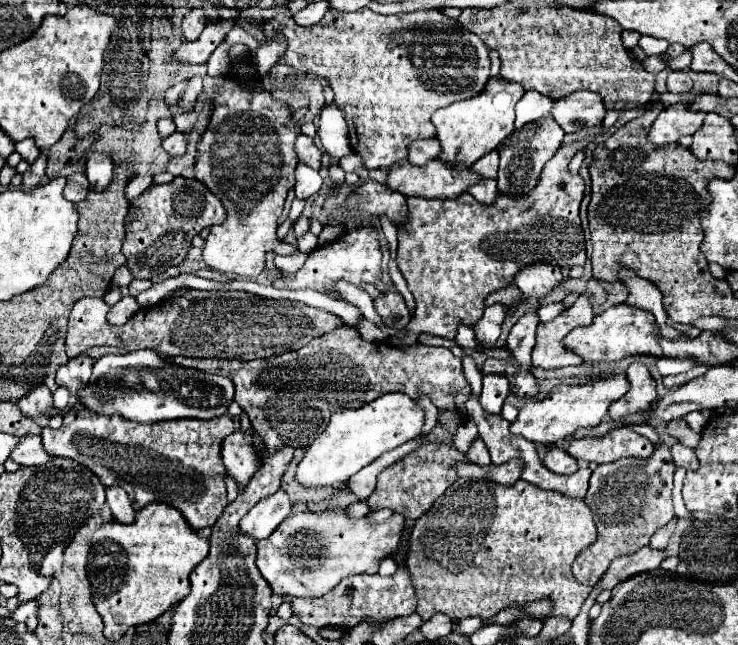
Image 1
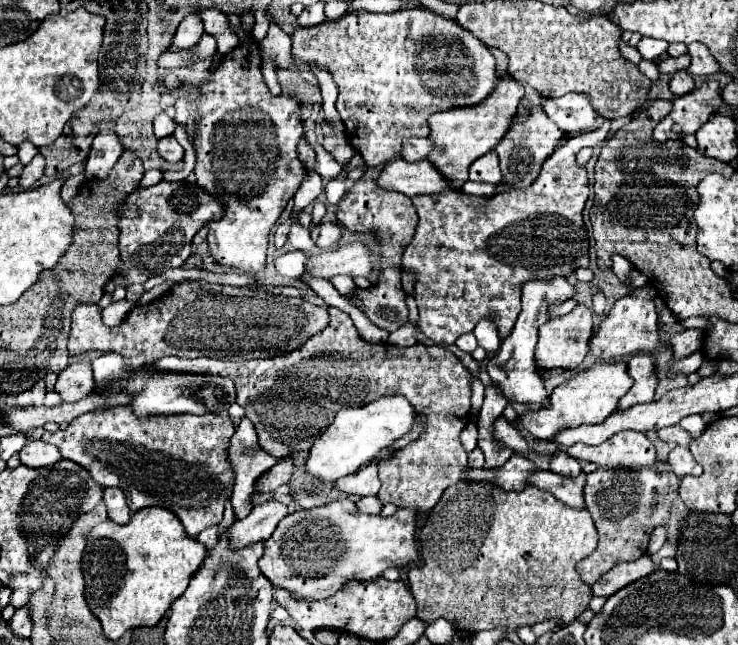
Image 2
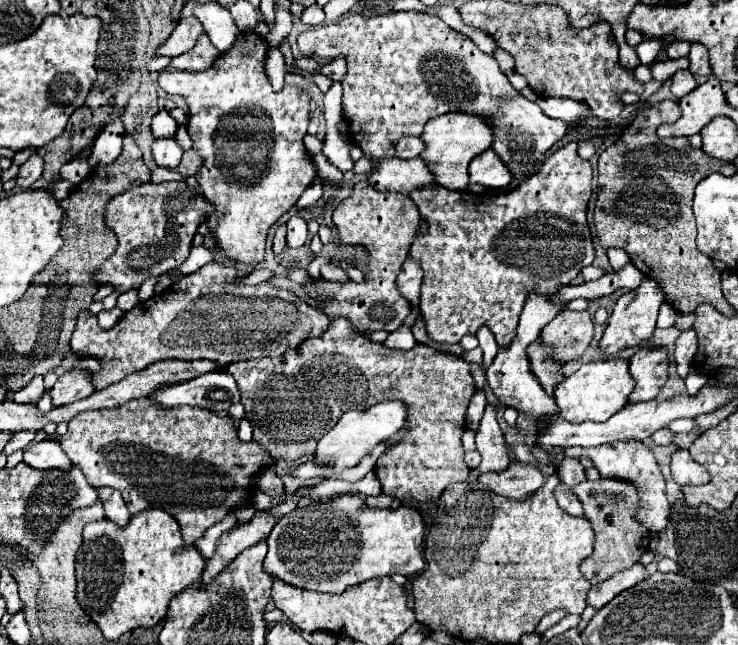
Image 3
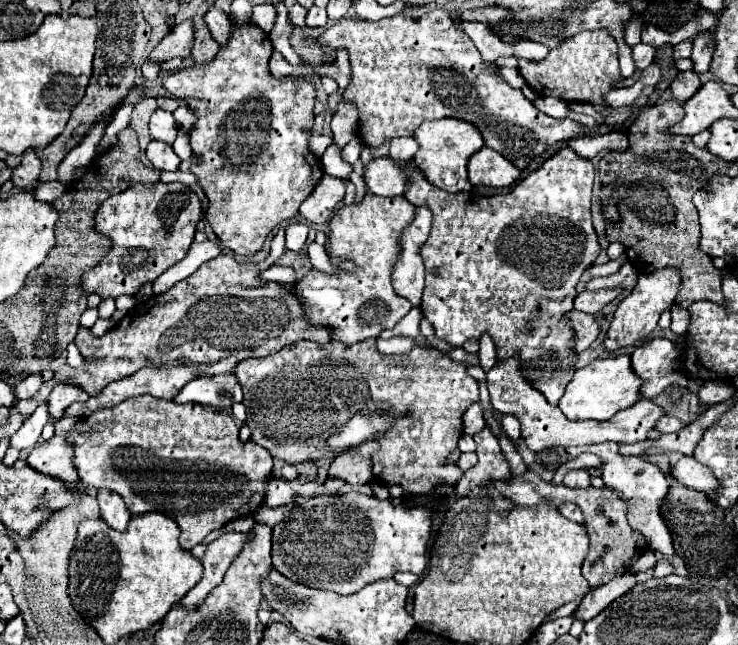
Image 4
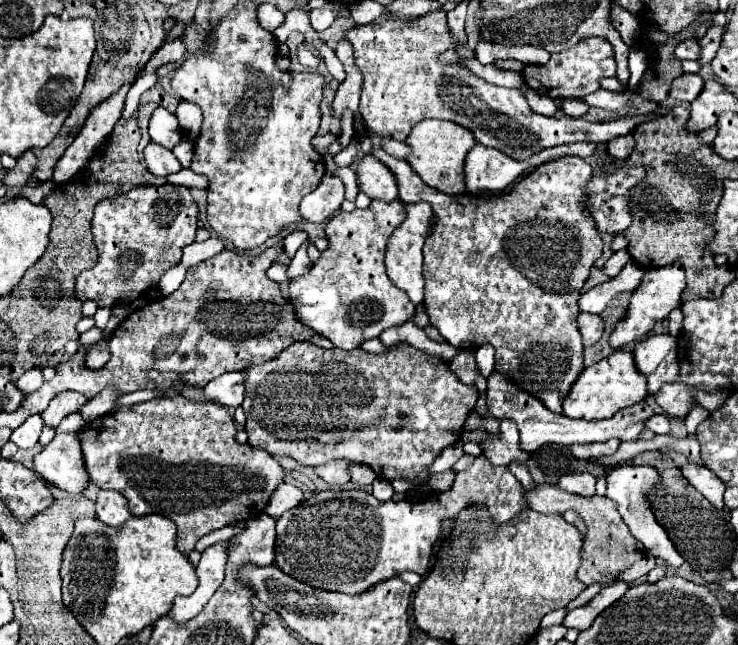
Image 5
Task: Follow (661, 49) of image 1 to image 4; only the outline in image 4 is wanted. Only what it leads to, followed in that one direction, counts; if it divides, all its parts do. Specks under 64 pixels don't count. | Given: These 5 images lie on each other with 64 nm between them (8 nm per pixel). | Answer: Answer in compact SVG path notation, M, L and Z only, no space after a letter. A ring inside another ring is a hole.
M642 42L632 48L632 54L634 54L634 60L636 60L638 70L644 70L646 66L650 66L654 62L654 52L656 52L654 46L642 44Z

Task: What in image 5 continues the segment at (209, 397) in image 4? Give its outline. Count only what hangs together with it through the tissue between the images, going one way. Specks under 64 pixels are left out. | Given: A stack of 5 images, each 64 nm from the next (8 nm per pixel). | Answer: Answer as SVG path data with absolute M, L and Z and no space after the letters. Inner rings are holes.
M230 372L224 376L214 378L206 386L192 386L194 392L198 392L204 400L218 402L224 408L236 408L244 400L244 374L242 372Z

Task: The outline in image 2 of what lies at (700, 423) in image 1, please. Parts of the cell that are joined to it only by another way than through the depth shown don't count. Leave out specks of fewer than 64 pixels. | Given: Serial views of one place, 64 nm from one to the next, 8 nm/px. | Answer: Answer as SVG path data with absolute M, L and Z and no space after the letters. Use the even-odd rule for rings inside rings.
M694 414L694 416L684 418L684 420L680 422L680 426L682 426L684 430L688 430L694 438L698 438L698 436L704 432L704 428L706 428L706 424L704 424L704 420L702 420L700 414Z

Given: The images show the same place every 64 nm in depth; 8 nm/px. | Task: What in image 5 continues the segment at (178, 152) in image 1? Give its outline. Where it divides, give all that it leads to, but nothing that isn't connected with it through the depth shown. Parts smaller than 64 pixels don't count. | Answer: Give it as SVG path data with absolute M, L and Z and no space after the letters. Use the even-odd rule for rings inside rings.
M150 142L144 148L144 160L146 160L148 170L156 176L168 176L182 168L178 158L172 154L172 150L162 148L160 144L154 144L154 142Z

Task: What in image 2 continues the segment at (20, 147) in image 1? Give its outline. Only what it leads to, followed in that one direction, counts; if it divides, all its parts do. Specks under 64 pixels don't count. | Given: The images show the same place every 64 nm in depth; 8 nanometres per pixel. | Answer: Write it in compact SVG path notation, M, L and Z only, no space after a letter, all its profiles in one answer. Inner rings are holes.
M22 142L18 146L18 158L22 164L28 164L36 154L38 154L38 148L34 148L34 144L30 144L30 142Z

